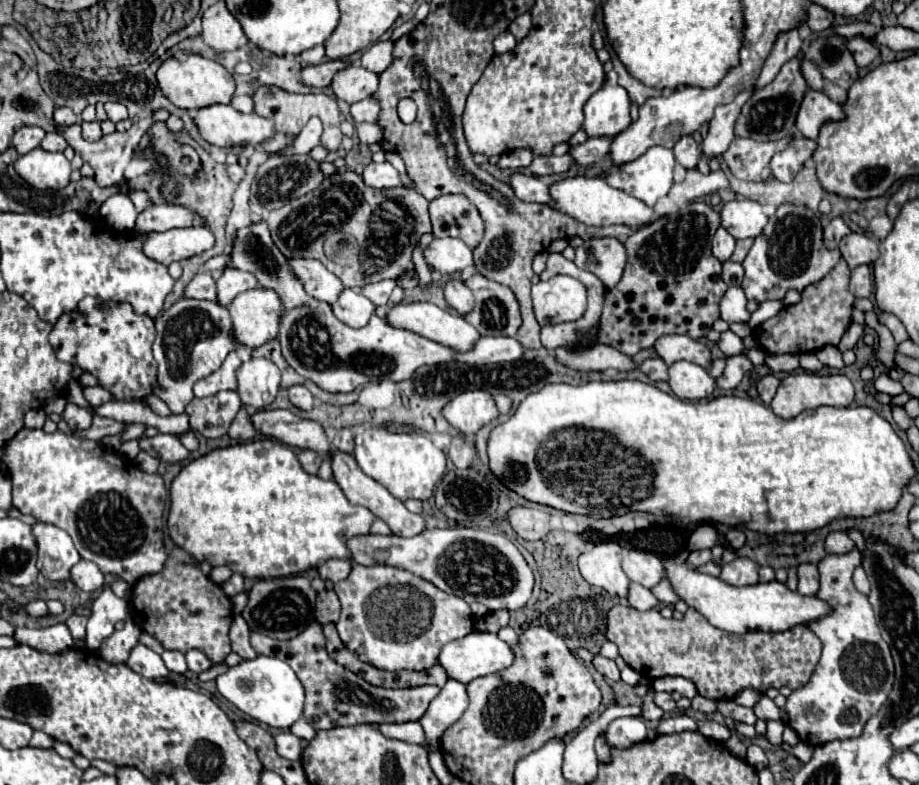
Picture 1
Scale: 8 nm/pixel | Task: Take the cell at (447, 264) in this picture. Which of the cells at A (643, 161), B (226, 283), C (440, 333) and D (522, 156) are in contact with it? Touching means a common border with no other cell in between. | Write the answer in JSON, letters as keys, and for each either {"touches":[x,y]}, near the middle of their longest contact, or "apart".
{"A":"apart","B":"apart","C":"apart","D":"apart"}

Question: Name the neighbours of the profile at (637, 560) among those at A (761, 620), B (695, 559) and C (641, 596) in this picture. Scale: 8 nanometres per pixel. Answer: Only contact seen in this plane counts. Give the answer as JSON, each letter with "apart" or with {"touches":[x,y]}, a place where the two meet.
{"A":{"touches":[662,567]},"B":"apart","C":{"touches":[640,584]}}

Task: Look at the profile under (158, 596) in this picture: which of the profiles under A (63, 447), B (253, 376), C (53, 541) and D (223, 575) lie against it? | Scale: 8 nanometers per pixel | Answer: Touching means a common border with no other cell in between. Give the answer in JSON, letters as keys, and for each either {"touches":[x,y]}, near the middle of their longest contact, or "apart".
{"A":{"touches":[151,573]},"B":"apart","C":"apart","D":{"touches":[213,581]}}

